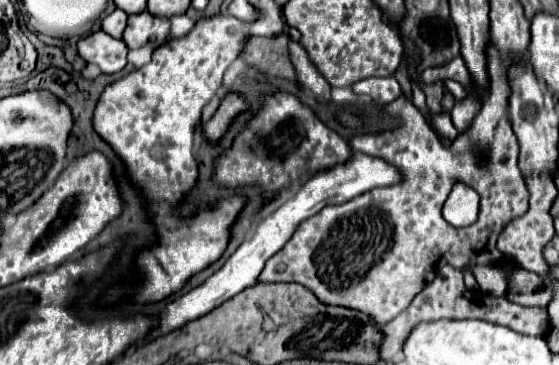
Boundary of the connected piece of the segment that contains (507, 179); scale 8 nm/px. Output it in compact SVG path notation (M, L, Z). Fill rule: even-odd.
M493 44L489 46L487 52L489 52L491 94L487 94L487 98L483 100L483 106L473 118L471 126L465 132L459 132L459 136L451 142L451 146L443 146L441 140L433 134L433 130L425 122L423 114L413 106L413 102L409 102L403 96L393 104L387 104L385 106L387 112L391 112L393 116L401 116L403 120L401 126L377 136L355 136L351 144L357 152L391 162L403 174L403 182L395 186L369 190L359 198L353 198L339 206L327 206L313 218L303 220L301 226L291 236L291 240L283 246L283 250L279 250L279 254L273 254L267 260L263 272L259 274L259 282L299 282L301 286L309 288L327 306L343 306L343 308L363 312L371 318L371 322L375 322L375 326L381 326L383 322L389 322L399 312L403 312L411 304L411 300L429 282L433 282L439 268L443 268L445 264L453 266L459 272L469 268L485 294L503 296L507 292L507 280L511 270L515 268L515 262L497 249L497 236L511 218L523 216L527 212L529 190L517 168L519 150L517 150L517 138L511 130L511 122L507 116L509 84L507 78L503 78L503 64ZM479 150L488 152L487 167L479 166ZM455 182L463 182L471 186L481 196L479 220L469 228L461 228L461 230L449 226L441 216L443 202L447 200Z

